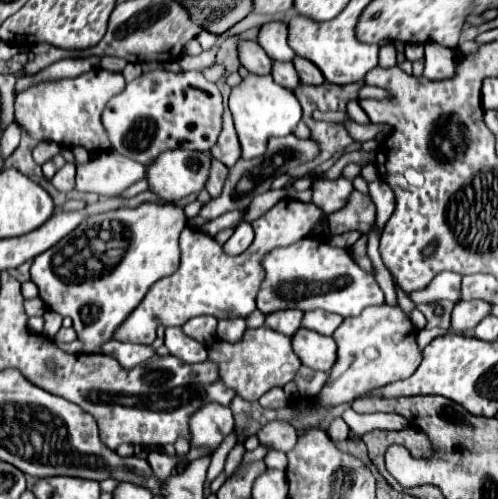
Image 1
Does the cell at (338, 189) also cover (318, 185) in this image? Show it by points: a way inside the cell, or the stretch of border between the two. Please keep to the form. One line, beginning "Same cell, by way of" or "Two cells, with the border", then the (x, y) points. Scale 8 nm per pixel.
Same cell, by way of (335, 189)

